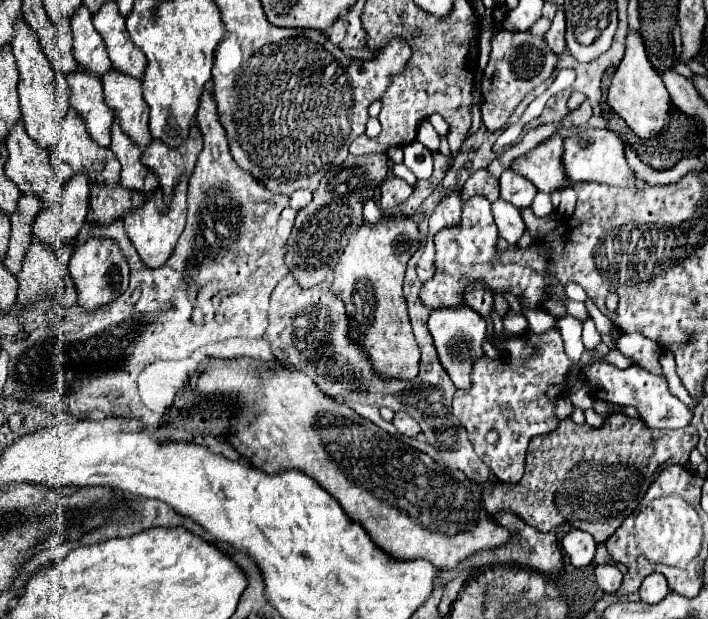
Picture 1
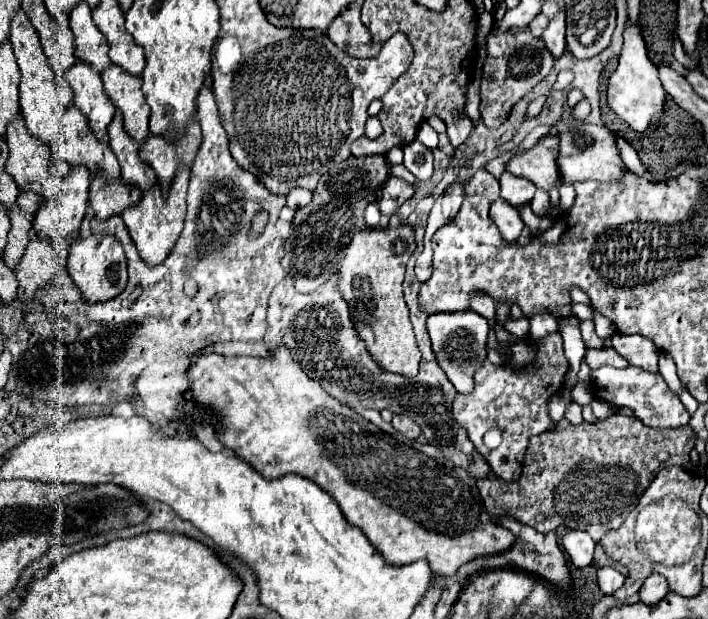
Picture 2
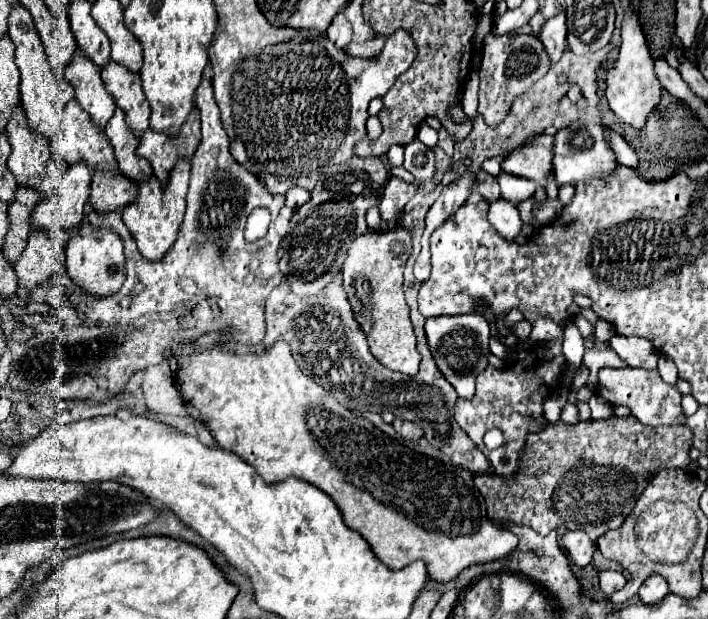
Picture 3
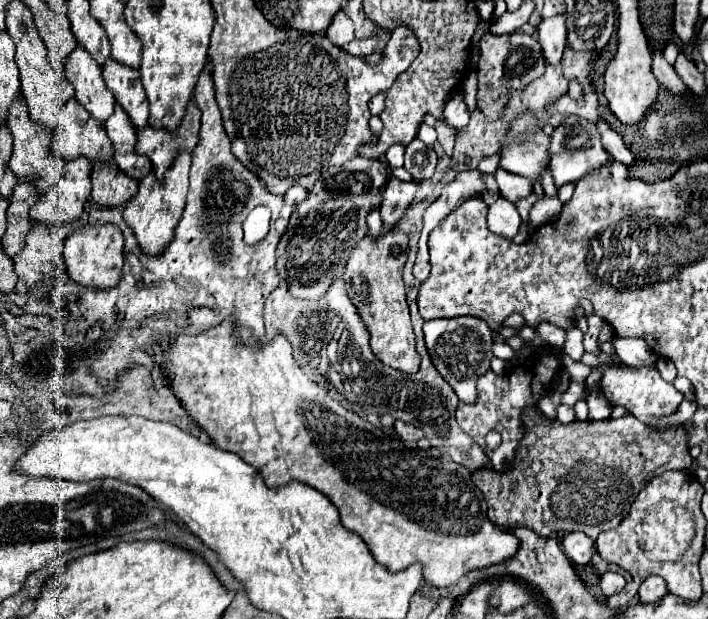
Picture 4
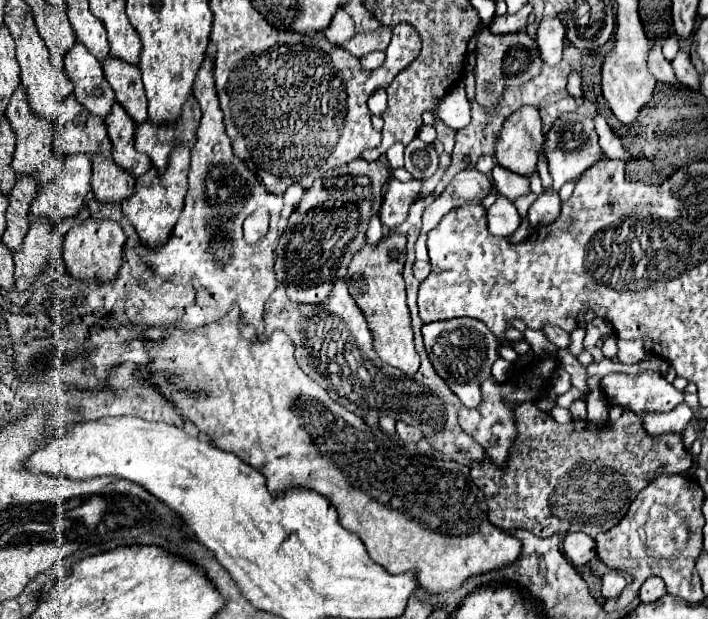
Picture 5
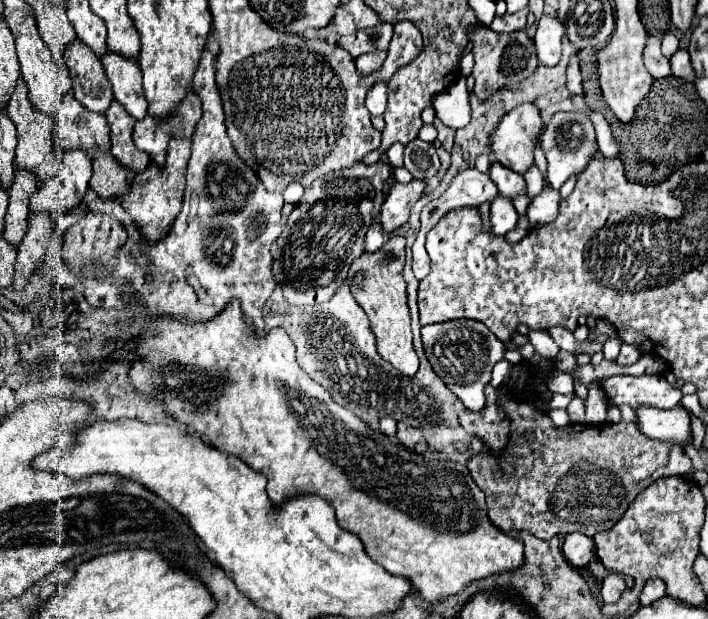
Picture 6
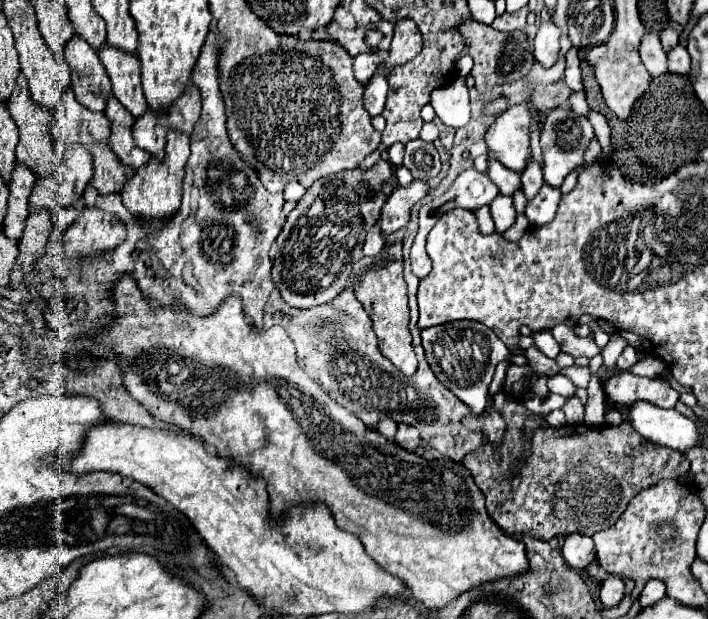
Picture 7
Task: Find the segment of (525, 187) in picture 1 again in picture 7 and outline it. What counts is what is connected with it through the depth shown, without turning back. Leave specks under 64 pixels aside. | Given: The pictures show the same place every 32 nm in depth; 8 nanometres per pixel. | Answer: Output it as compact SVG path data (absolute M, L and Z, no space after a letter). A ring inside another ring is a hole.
M494 158L488 160L488 172L486 174L500 188L500 194L506 194L506 196L512 196L514 190L518 190L522 186L520 184L520 174L518 172L512 172L510 168L504 168Z

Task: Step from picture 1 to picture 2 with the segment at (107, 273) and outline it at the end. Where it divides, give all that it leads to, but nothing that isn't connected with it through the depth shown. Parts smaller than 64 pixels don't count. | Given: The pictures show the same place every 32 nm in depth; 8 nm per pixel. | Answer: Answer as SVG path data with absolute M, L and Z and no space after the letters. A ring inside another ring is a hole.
M90 234L88 238L76 238L68 248L68 272L74 284L80 288L86 302L104 302L120 294L126 286L126 256L122 244L112 234Z

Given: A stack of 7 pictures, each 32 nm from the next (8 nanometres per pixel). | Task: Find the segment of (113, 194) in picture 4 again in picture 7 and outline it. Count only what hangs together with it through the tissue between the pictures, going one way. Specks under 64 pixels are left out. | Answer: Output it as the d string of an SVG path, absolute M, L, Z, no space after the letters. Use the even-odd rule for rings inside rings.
M92 144L90 154L94 158L94 176L90 184L100 192L100 194L110 194L110 192L120 192L122 184L132 178L134 168L124 166L118 156L108 148L108 144Z

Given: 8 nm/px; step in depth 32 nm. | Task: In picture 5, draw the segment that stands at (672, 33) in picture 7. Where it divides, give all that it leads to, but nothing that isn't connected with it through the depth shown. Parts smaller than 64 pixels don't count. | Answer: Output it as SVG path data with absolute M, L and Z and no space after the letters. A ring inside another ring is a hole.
M676 34L668 36L668 38L662 42L662 52L664 52L664 56L666 56L668 60L672 60L672 58L676 56L676 52L678 52L678 38L676 38Z

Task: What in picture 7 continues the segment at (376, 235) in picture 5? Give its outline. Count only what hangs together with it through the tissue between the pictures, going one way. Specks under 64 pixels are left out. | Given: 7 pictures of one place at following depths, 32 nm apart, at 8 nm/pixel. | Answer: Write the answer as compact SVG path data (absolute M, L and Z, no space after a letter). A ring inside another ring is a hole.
M374 226L368 236L366 236L366 244L364 244L364 256L376 256L384 250L384 238L380 234L380 228Z

